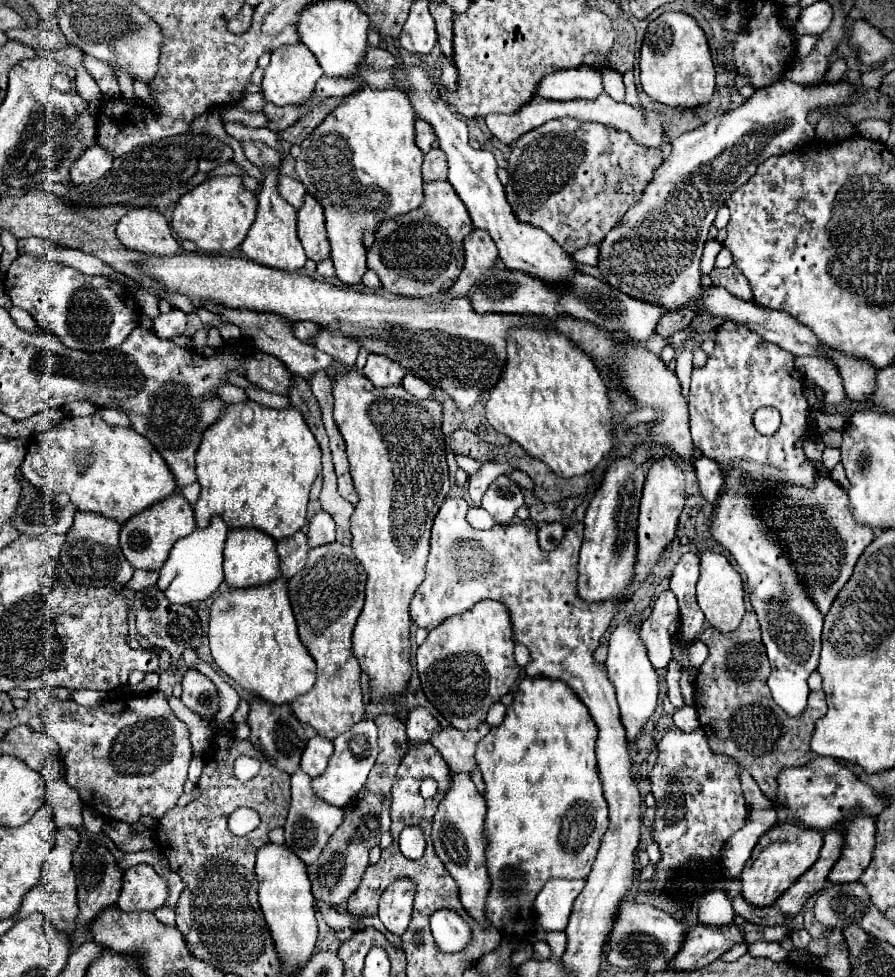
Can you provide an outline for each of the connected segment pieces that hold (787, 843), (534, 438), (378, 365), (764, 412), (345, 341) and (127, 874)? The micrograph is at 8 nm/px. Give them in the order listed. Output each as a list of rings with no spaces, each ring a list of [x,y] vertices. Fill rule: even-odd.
[[[778,822],[772,826],[764,836],[758,840],[758,844],[752,850],[750,862],[746,862],[740,880],[742,880],[742,896],[756,904],[756,906],[770,906],[774,900],[790,888],[798,876],[802,876],[816,860],[818,852],[822,848],[822,832],[820,830],[806,830],[796,824]]]
[[[516,328],[516,332],[510,334],[510,340],[508,340],[508,366],[506,366],[500,382],[490,390],[490,398],[486,400],[486,418],[488,418],[488,422],[492,424],[492,428],[496,432],[504,432],[508,438],[518,442],[532,458],[542,460],[560,478],[572,478],[572,476],[588,474],[588,470],[594,470],[600,464],[600,460],[606,454],[610,454],[616,446],[616,426],[618,426],[618,422],[614,420],[612,404],[610,404],[610,398],[608,398],[608,388],[606,388],[606,382],[602,380],[598,368],[592,364],[592,360],[586,356],[586,352],[578,350],[572,342],[568,342],[568,338],[558,336],[558,334],[548,334],[548,332],[544,334],[540,330],[536,332],[534,328]]]
[[[368,354],[368,362],[364,366],[364,376],[378,388],[400,384],[402,378],[406,376],[404,368],[400,368],[396,362],[388,360],[386,356],[378,354]]]
[[[760,408],[754,414],[754,426],[760,434],[774,434],[780,426],[780,412],[776,408]]]
[[[322,330],[316,336],[312,336],[312,346],[330,354],[336,362],[344,364],[346,368],[354,368],[354,362],[358,356],[358,344],[350,336]]]
[[[138,864],[136,868],[122,872],[122,890],[116,902],[120,910],[154,912],[166,902],[166,898],[168,898],[168,886],[150,864]]]

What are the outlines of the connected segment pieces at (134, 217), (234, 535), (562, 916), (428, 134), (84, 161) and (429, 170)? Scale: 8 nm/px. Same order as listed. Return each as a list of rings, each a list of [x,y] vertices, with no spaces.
[[[130,208],[116,224],[116,236],[118,240],[132,250],[140,250],[140,252],[156,252],[156,254],[164,254],[164,256],[172,256],[180,250],[178,240],[170,234],[170,224],[166,220],[166,216],[162,212],[158,212],[156,208]]]
[[[230,530],[224,548],[224,576],[232,588],[264,586],[280,578],[280,560],[276,556],[276,542],[260,530]]]
[[[550,880],[534,902],[536,922],[548,932],[566,928],[572,904],[584,888],[584,880]]]
[[[416,120],[416,146],[422,152],[428,152],[432,148],[432,142],[436,140],[432,128],[424,120]]]
[[[94,142],[82,154],[82,158],[78,158],[74,162],[74,166],[70,168],[70,182],[88,184],[88,182],[102,178],[108,172],[108,168],[112,166],[112,160],[114,160],[114,156],[106,148],[100,148],[100,144]]]
[[[432,148],[426,156],[424,156],[424,166],[422,166],[422,176],[426,182],[434,182],[434,180],[446,180],[446,156],[440,148]]]

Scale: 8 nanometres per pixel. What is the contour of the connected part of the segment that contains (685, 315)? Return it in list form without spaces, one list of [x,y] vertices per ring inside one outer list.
[[[672,310],[672,312],[668,312],[668,314],[660,320],[656,332],[658,332],[662,338],[668,338],[668,336],[672,336],[674,332],[686,328],[694,316],[696,316],[694,310]]]

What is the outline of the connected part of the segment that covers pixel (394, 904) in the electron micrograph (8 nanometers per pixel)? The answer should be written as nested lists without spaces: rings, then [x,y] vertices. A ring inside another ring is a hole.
[[[400,878],[394,880],[380,898],[380,910],[378,916],[382,924],[392,932],[402,936],[410,924],[412,918],[412,904],[416,898],[416,884],[412,880]]]

